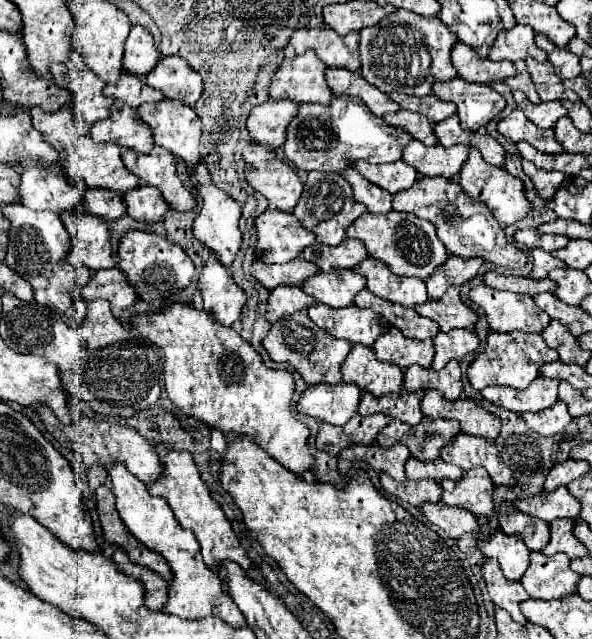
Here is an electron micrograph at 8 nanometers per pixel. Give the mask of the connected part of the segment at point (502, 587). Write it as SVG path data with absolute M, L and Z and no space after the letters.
M485 559L483 565L481 565L481 571L483 571L483 579L485 579L485 585L487 585L487 591L493 599L493 603L501 609L505 609L513 621L517 623L527 623L527 619L523 617L521 609L519 609L519 603L527 599L527 591L523 589L523 585L519 581L509 581L503 577L501 573L501 567L495 559Z

